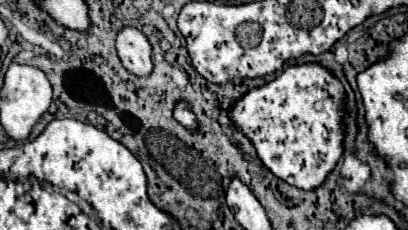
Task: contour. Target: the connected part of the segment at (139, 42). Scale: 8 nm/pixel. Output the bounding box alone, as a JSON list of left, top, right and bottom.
[115,26,153,76]

